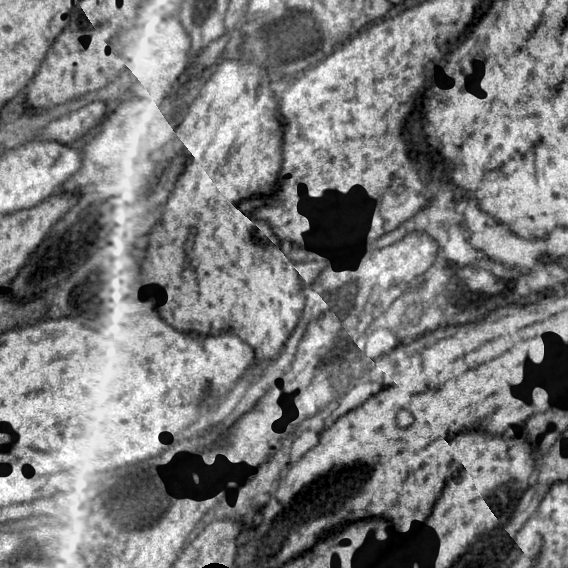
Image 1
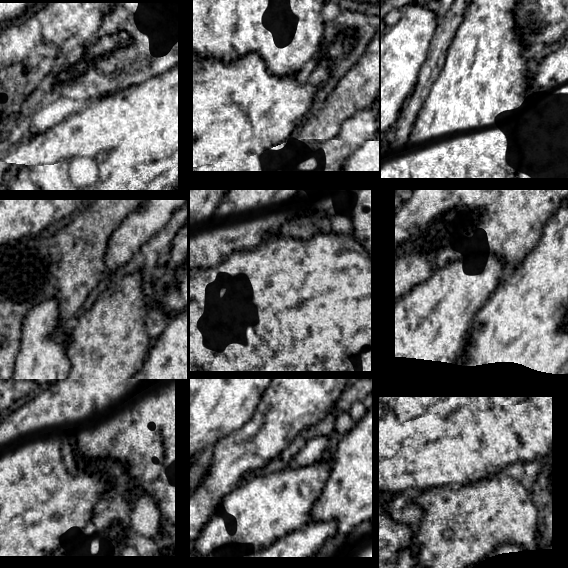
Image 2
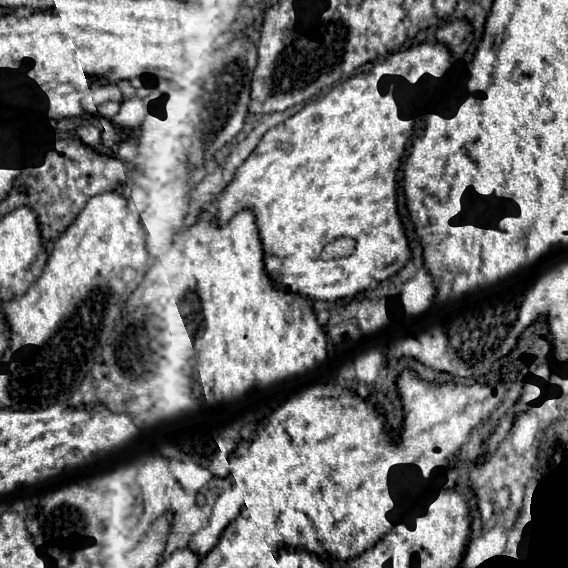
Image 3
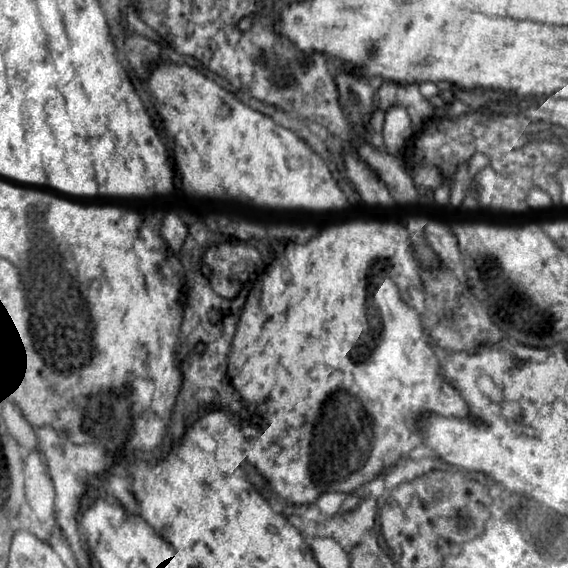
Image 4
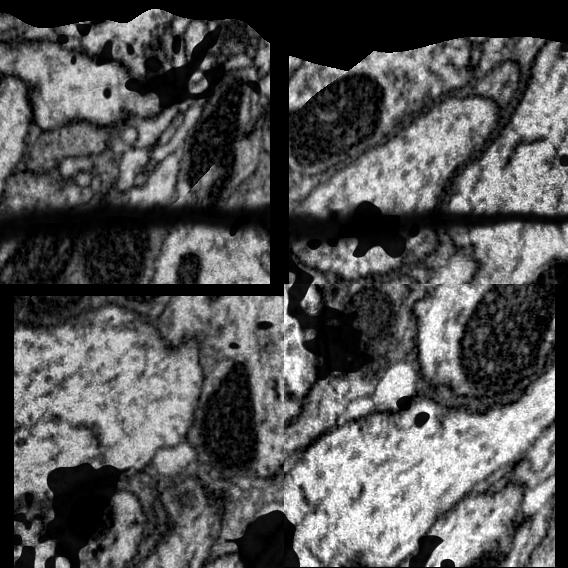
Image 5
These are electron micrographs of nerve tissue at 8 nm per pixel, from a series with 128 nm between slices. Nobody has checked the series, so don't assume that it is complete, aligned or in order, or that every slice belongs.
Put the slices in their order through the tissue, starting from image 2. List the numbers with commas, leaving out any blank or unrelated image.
2, 1, 5, 3, 4

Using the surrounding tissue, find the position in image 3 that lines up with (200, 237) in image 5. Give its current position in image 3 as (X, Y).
(202, 247)

